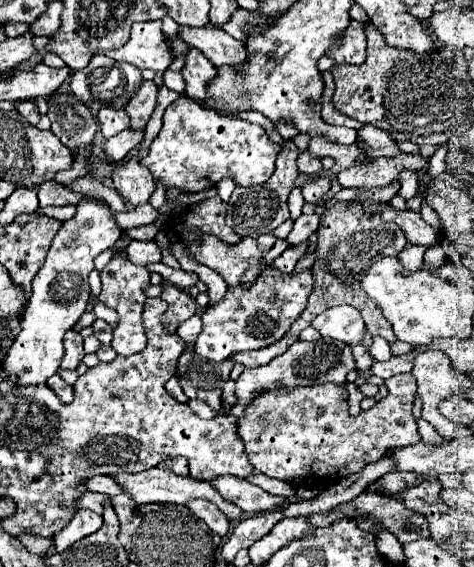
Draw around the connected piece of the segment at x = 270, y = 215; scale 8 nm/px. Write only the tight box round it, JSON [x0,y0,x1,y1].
[226,141,298,237]

